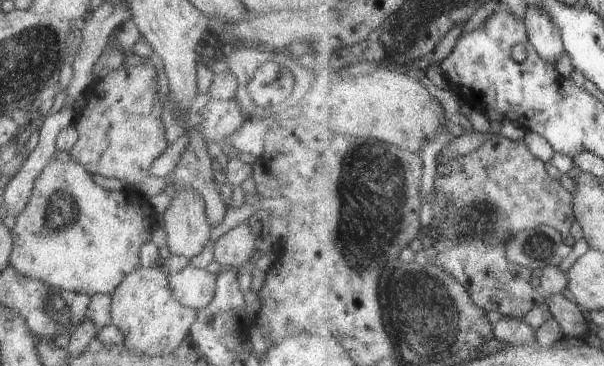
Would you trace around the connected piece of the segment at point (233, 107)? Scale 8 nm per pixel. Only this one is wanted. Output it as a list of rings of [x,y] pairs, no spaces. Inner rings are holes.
[[[211,98],[200,113],[203,123],[201,134],[206,143],[222,143],[245,122],[243,110],[236,99]]]

